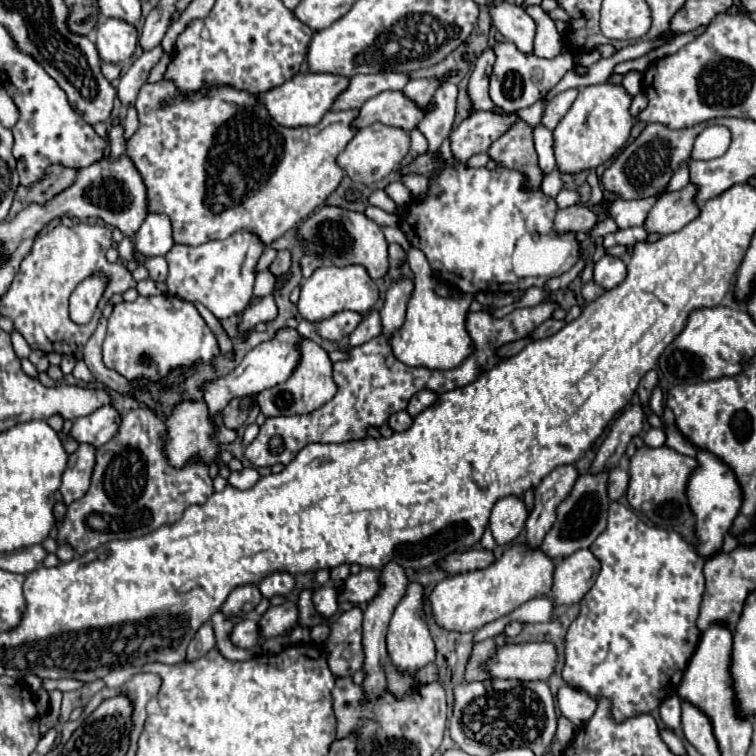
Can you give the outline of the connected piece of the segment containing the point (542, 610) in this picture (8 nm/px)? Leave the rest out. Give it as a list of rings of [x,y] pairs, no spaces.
[[[533,598],[531,602],[525,602],[519,606],[519,610],[511,612],[507,620],[517,620],[517,622],[549,622],[553,620],[553,608],[555,604],[551,598]]]

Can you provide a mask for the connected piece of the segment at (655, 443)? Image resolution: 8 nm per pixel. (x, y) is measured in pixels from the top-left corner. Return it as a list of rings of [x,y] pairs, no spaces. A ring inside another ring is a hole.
[[[651,428],[645,436],[643,436],[643,442],[647,444],[647,446],[651,446],[651,448],[659,448],[659,446],[663,446],[665,444],[665,432],[661,430],[661,428]]]

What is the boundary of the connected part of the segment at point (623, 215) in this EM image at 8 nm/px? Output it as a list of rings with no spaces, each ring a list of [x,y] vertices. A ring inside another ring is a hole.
[[[659,196],[653,198],[643,198],[643,200],[615,200],[611,204],[611,216],[615,218],[619,228],[631,228],[631,226],[643,226],[643,220],[647,216],[647,212],[651,210],[651,206],[655,204]]]

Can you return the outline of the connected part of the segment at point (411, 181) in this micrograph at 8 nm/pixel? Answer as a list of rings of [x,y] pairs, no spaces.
[[[407,172],[401,176],[401,182],[409,188],[409,192],[417,198],[425,198],[429,186],[431,186],[431,178],[429,176],[423,176],[423,174],[413,174],[413,172]]]

